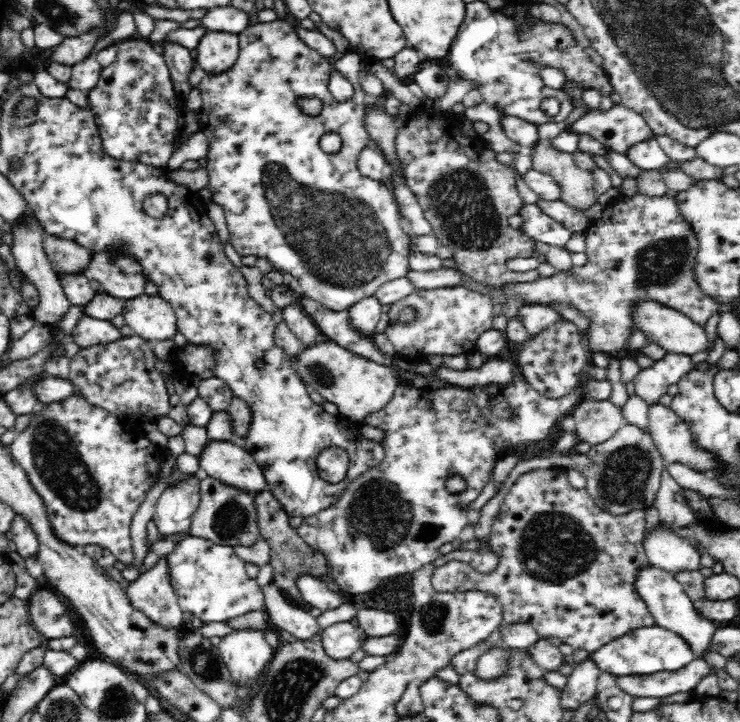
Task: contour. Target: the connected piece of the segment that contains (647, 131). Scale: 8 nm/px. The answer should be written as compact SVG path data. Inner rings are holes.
M622 104L608 110L594 109L572 124L576 134L590 134L602 143L606 150L628 155L630 148L640 142L655 139L655 132L635 110Z

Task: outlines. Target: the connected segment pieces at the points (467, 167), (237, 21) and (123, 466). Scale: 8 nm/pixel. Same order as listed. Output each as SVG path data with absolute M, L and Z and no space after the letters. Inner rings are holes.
M430 105L417 107L409 114L412 122L402 125L396 134L396 155L407 187L418 199L424 217L431 224L433 234L444 246L452 251L459 270L468 274L476 283L490 288L500 289L508 282L528 283L540 278L537 269L527 272L515 272L508 269L506 262L512 258L530 258L537 255L535 240L523 230L513 228L508 222L512 214L517 214L524 204L516 189L516 169L495 159L495 152L488 149L479 137L470 138L461 132L461 125L456 115L435 112Z
M228 4L224 7L208 9L207 14L200 21L200 26L204 26L207 30L238 35L250 25L250 16Z
M76 390L64 402L41 404L38 415L10 444L10 452L26 471L32 487L40 490L46 500L47 514L56 537L62 542L84 548L99 545L108 549L116 561L132 565L135 560L131 540L134 514L161 477L161 464L165 452L146 437L134 439L124 427L124 421L102 408L92 406Z

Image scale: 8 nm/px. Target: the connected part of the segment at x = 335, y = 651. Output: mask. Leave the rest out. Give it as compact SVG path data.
M338 622L322 630L321 641L330 658L336 660L349 659L354 652L360 650L364 634L351 622Z

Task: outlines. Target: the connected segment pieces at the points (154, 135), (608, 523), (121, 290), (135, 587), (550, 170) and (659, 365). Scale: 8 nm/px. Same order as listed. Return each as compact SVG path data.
M124 40L116 44L116 49L118 49L118 56L116 62L111 66L104 67L101 74L98 85L89 91L88 94L88 105L87 107L94 111L94 120L96 125L98 125L98 132L102 140L102 149L104 153L108 154L108 157L112 159L120 159L130 162L144 163L145 165L152 165L157 167L166 166L169 159L173 156L175 152L175 143L179 140L180 137L180 128L178 127L178 118L182 116L182 112L185 109L185 105L182 100L179 98L179 95L176 94L173 81L171 80L171 75L169 74L169 69L165 64L164 58L144 40Z
M536 469L520 475L518 481L514 483L510 492L504 498L504 504L500 508L494 524L492 524L492 533L489 538L489 548L492 553L498 555L498 566L490 574L484 575L473 570L469 565L459 561L448 562L444 566L433 571L431 585L435 594L448 594L466 592L468 590L480 590L489 592L497 598L502 605L504 614L504 624L527 623L536 630L536 633L542 638L554 637L562 640L564 644L570 644L572 648L581 648L592 652L598 650L602 645L608 644L612 639L622 637L632 630L643 627L655 626L652 614L642 597L636 592L635 584L638 570L650 565L649 559L643 548L644 534L646 532L646 514L642 510L634 510L627 514L614 515L604 509L596 506L594 499L588 495L585 489L577 490L572 487L568 481L566 470L558 469Z
M115 250L92 254L83 274L98 281L103 292L124 301L144 293L148 282L135 258L123 256Z
M160 558L156 566L129 583L125 593L130 604L154 625L172 629L186 624L170 582L168 558Z
M540 140L533 148L534 170L550 175L560 187L559 199L576 210L588 210L597 202L591 173L576 166L574 154L560 152L548 140Z
M667 352L660 360L654 361L648 368L641 369L634 377L633 383L636 397L640 397L644 400L647 406L658 403L660 397L666 394L668 386L676 384L682 376L693 369L692 366L693 363L690 355Z

